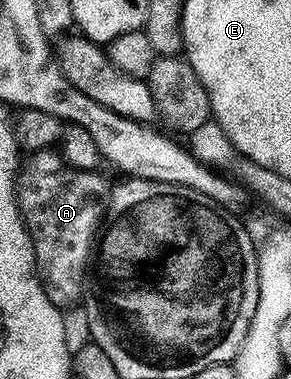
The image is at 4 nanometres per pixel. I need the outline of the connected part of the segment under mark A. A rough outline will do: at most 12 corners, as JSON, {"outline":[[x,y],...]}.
{"outline":[[59,150],[18,172],[44,293],[84,299],[110,203],[103,171]]}

